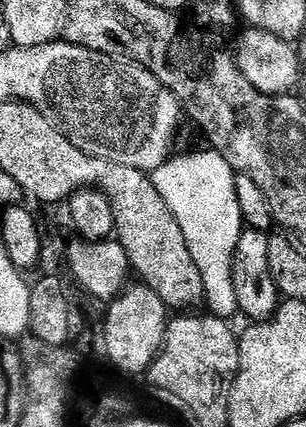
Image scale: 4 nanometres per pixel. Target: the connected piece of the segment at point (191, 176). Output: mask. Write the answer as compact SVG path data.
M205 151L175 155L152 173L152 179L156 190L160 190L160 198L168 202L168 210L172 210L176 222L180 222L180 230L184 230L184 242L188 242L188 250L192 250L200 278L204 278L204 304L210 307L207 308L209 315L229 321L230 316L239 315L236 286L232 286L232 262L244 225L240 202L236 202L234 168L228 166L219 152Z

